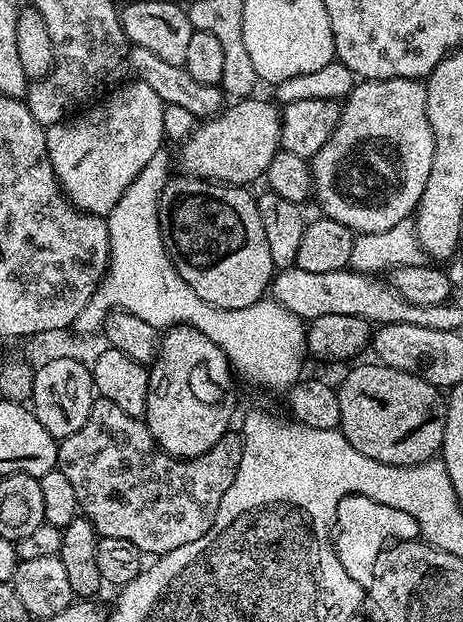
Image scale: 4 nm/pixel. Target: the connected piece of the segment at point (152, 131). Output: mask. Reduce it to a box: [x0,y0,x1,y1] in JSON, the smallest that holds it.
[46,80,165,216]

